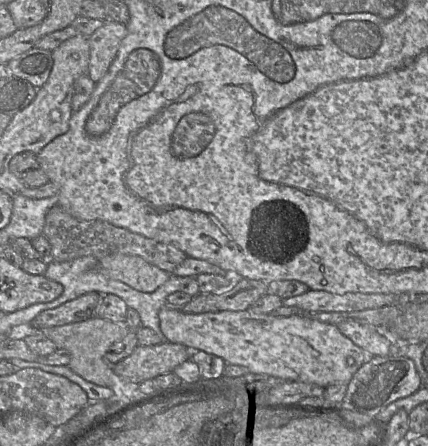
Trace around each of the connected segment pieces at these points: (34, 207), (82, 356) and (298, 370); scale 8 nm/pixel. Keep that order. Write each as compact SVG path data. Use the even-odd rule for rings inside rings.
M20 193L14 194L11 219L4 230L11 239L32 240L43 235L46 214L57 203L58 195L31 199Z
M98 317L83 322L38 329L56 345L58 349L65 349L70 354L68 367L77 375L88 382L101 387L110 388L115 395L116 401L127 403L146 396L139 389L139 384L127 381L116 375L112 366L105 360L108 349L116 342L121 341L126 334L126 327Z
M166 305L159 312L159 324L168 342L182 344L191 351L201 350L218 356L225 363L246 367L254 375L268 375L280 380L311 383L324 388L331 384L348 384L357 370L374 357L343 335L336 325L305 315L277 317L273 314L252 313L247 309L193 314Z

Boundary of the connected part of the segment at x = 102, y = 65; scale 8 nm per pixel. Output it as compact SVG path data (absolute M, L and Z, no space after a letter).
M106 20L89 37L88 75L94 83L99 82L107 73L126 34L127 29L124 24Z

